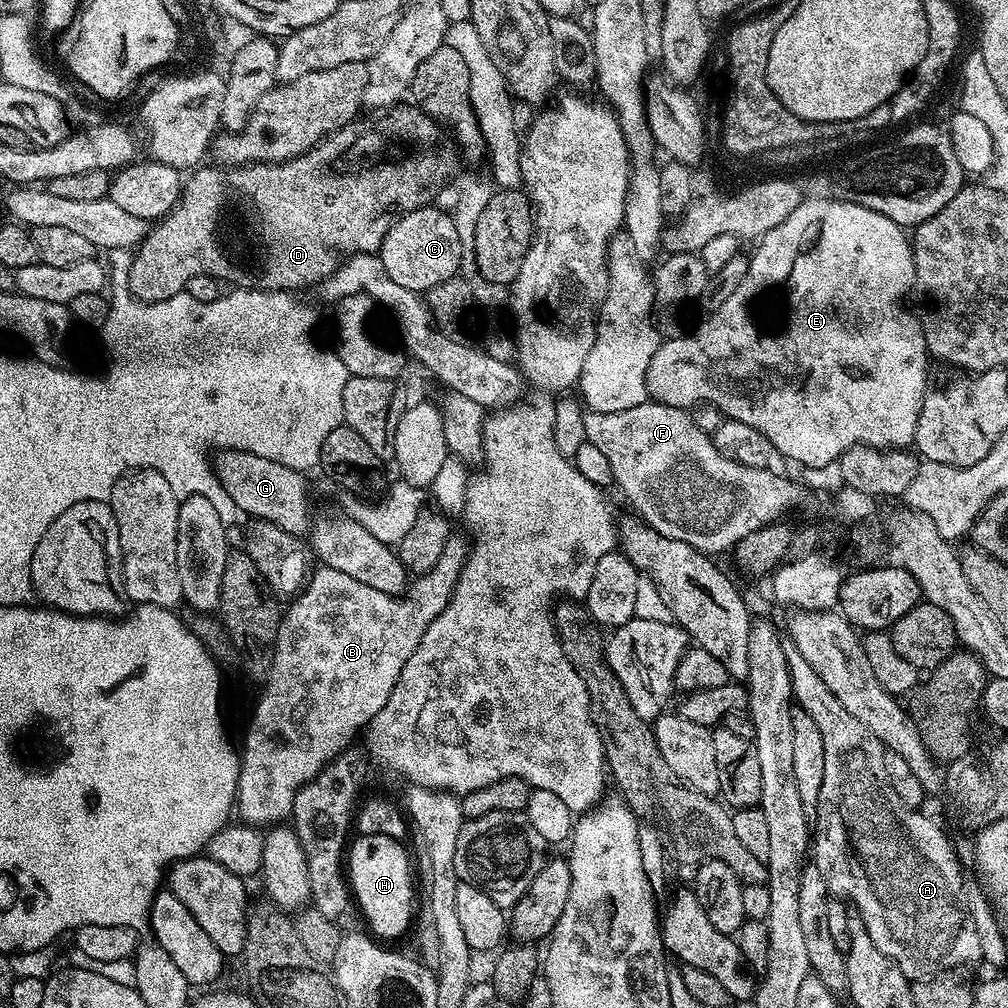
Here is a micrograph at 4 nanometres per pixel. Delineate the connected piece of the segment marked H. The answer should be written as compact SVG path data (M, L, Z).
M382 834L357 835L355 839L356 841L354 839L351 841L346 852L346 876L350 881L351 895L355 903L356 900L360 903L369 926L373 928L371 931L377 937L380 935L381 941L392 942L388 940L402 935L412 920L414 868L410 863L409 849L404 849L405 845L401 841L386 838Z

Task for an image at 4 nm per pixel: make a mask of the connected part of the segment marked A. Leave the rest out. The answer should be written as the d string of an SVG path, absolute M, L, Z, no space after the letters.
M795 650L788 652L788 669L792 679L792 694L795 703L802 710L806 710L806 714L810 714L810 718L814 718L818 730L822 733L822 746L826 749L826 771L822 774L822 794L818 794L818 802L814 809L814 839L810 844L810 856L811 859L816 859L813 860L814 867L827 880L829 893L836 898L843 897L855 911L856 908L860 911L857 912L859 919L863 920L864 928L873 939L874 946L878 946L878 950L882 950L882 954L886 954L899 966L909 982L929 980L930 977L947 973L949 970L960 970L963 964L977 963L979 965L982 960L982 942L978 940L978 929L974 927L974 918L970 914L970 906L965 892L964 872L960 869L960 860L956 857L956 852L952 849L947 834L930 817L923 816L923 811L905 808L903 802L898 798L898 794L894 794L894 786L890 786L890 774L886 774L884 743L863 722L858 722L858 718L851 716L842 706L842 702L838 702L838 698L834 698L834 694L830 692L830 686L826 686L826 682L818 676L818 670L814 670L814 666L810 666L810 662L806 662L806 658Z

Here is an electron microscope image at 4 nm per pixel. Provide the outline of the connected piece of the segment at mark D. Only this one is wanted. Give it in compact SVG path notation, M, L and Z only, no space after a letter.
M393 106L380 116L377 120L362 120L356 118L352 123L345 125L344 128L338 129L330 136L323 139L316 147L309 149L304 155L294 157L292 160L282 161L280 163L250 163L240 167L213 166L214 168L204 168L200 166L187 177L186 183L182 188L182 195L179 204L163 217L149 231L148 235L140 241L135 249L130 274L128 275L128 288L131 290L136 299L141 300L144 304L150 302L162 302L166 298L174 298L184 292L186 282L198 274L215 276L221 282L229 280L232 286L241 288L259 288L265 292L286 292L291 293L292 288L308 288L319 285L328 279L342 261L350 256L355 256L358 252L379 253L382 242L388 233L388 226L393 219L394 213L388 208L390 204L396 208L396 212L402 214L402 202L408 206L408 212L413 212L415 208L421 207L432 196L432 191L443 182L448 176L448 160L440 151L444 148L444 136L441 125L433 120L431 116L424 113L419 106L404 108L405 106Z

